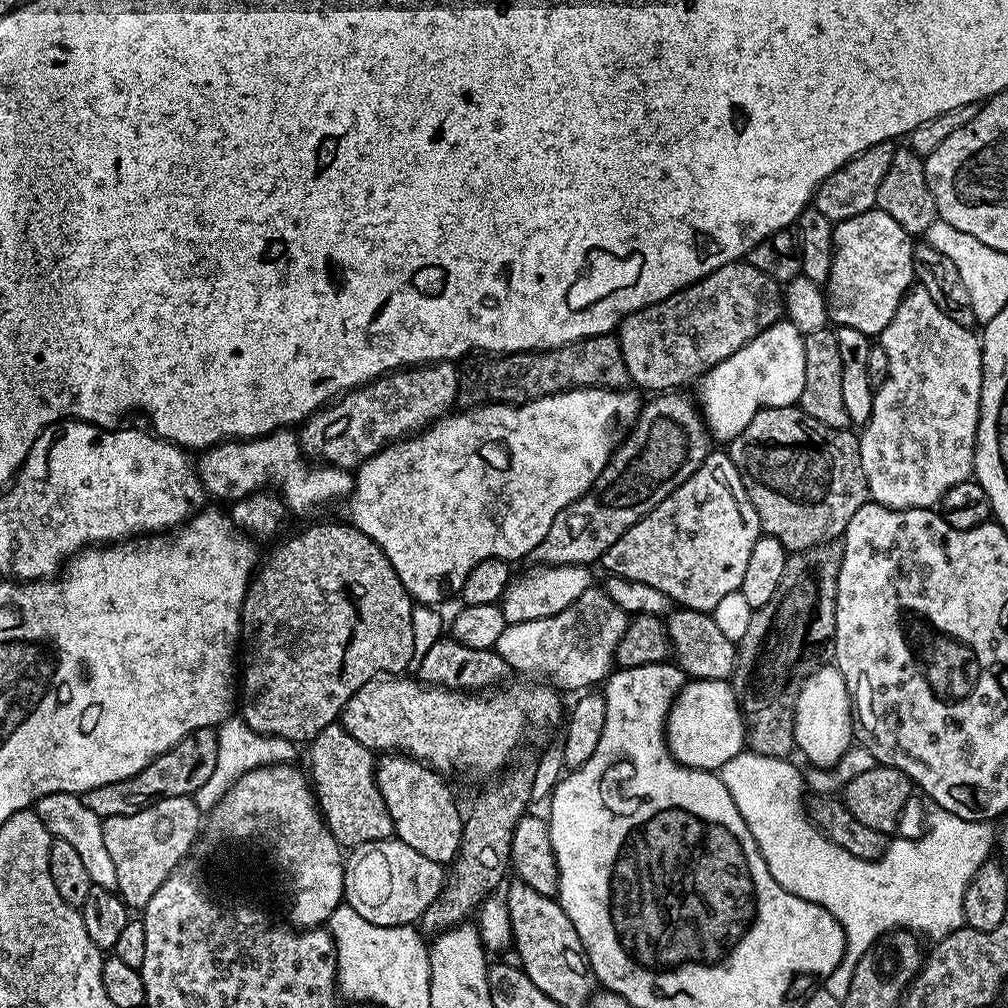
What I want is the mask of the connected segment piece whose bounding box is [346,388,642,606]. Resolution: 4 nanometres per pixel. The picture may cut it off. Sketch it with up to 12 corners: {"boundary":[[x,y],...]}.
{"boundary":[[632,390],[484,402],[365,460],[347,523],[417,605],[531,557]]}

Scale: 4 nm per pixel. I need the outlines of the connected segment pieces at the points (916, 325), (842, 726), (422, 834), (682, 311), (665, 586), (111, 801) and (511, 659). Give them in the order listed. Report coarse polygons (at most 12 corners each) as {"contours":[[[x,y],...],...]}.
{"contours":[[[924,288],[878,342],[869,497],[935,509],[973,475],[981,337]],[[835,663],[800,687],[798,752],[834,767],[854,744],[852,693]],[[381,755],[376,785],[395,839],[451,865],[465,817],[444,781]],[[744,260],[630,314],[618,339],[648,394],[691,385],[783,316]],[[727,451],[634,522],[602,567],[710,614],[760,519]],[[194,730],[138,774],[83,793],[103,818],[195,797],[218,762]],[[593,586],[566,610],[509,624],[513,673],[565,693],[603,685],[630,616]]]}

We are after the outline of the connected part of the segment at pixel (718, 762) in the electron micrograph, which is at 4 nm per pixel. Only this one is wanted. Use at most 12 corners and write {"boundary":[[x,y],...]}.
{"boundary":[[689,679],[668,711],[668,753],[716,772],[746,748],[728,680]]}

